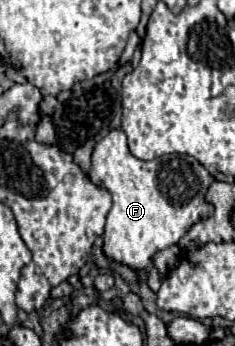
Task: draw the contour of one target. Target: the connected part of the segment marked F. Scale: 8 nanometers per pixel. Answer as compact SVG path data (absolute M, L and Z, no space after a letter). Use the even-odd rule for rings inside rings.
M112 129L96 143L88 175L92 183L108 189L112 195L112 209L106 217L104 253L132 269L146 269L156 251L176 245L198 219L214 213L214 207L204 199L214 177L198 161L194 161L192 173L192 161L182 155L164 155L158 161L136 159L126 145L122 129Z

